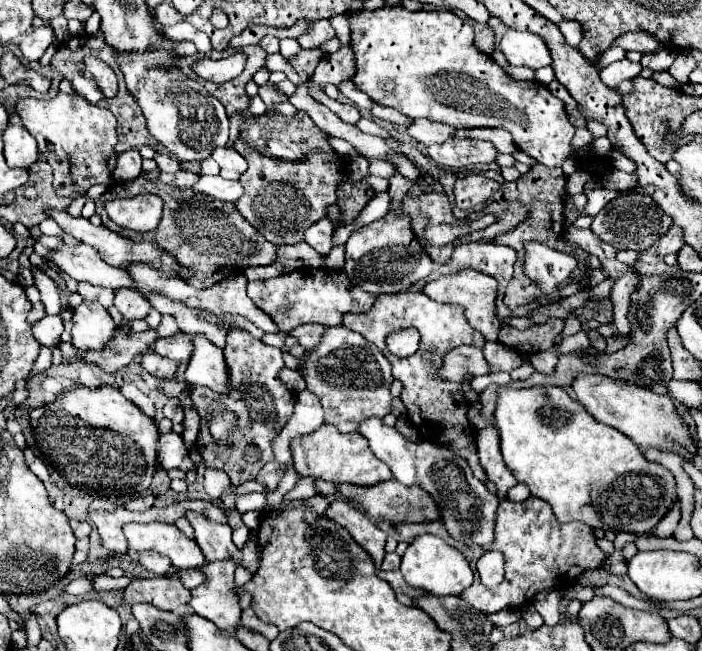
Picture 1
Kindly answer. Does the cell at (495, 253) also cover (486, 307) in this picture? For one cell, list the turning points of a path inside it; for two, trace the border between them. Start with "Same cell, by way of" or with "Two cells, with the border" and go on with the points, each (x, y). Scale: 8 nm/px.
Two cells, with the border (423, 291), (426, 284), (440, 279), (443, 275), (457, 275), (458, 272), (475, 270), (495, 278), (499, 282), (499, 293)

